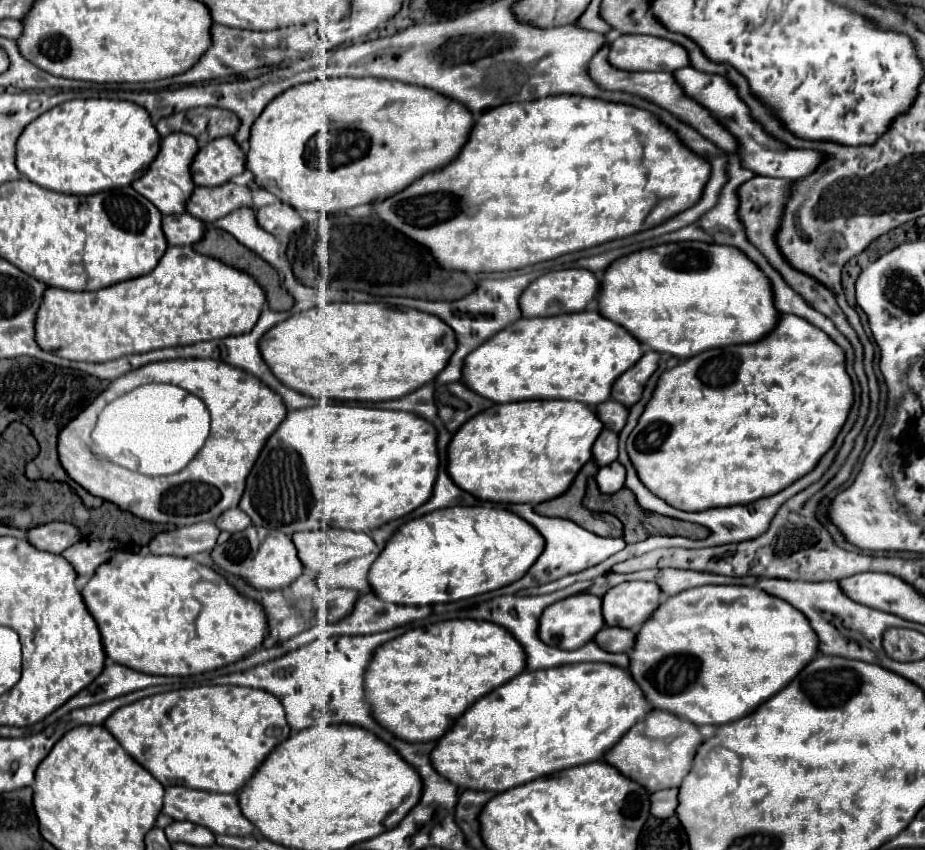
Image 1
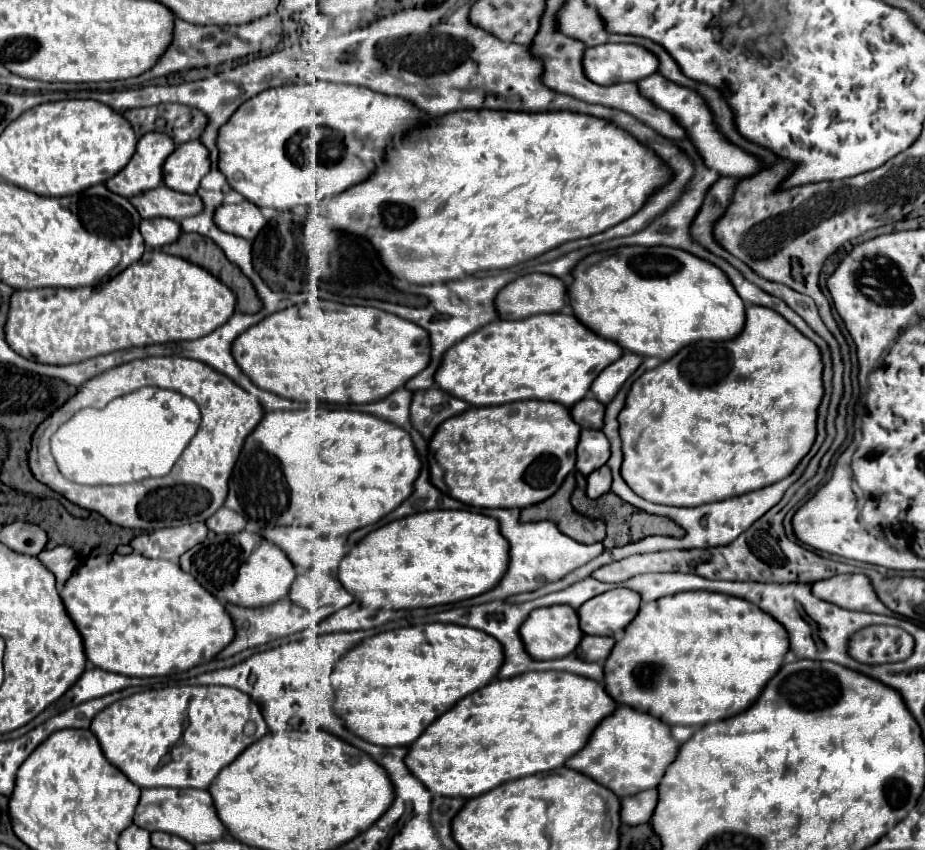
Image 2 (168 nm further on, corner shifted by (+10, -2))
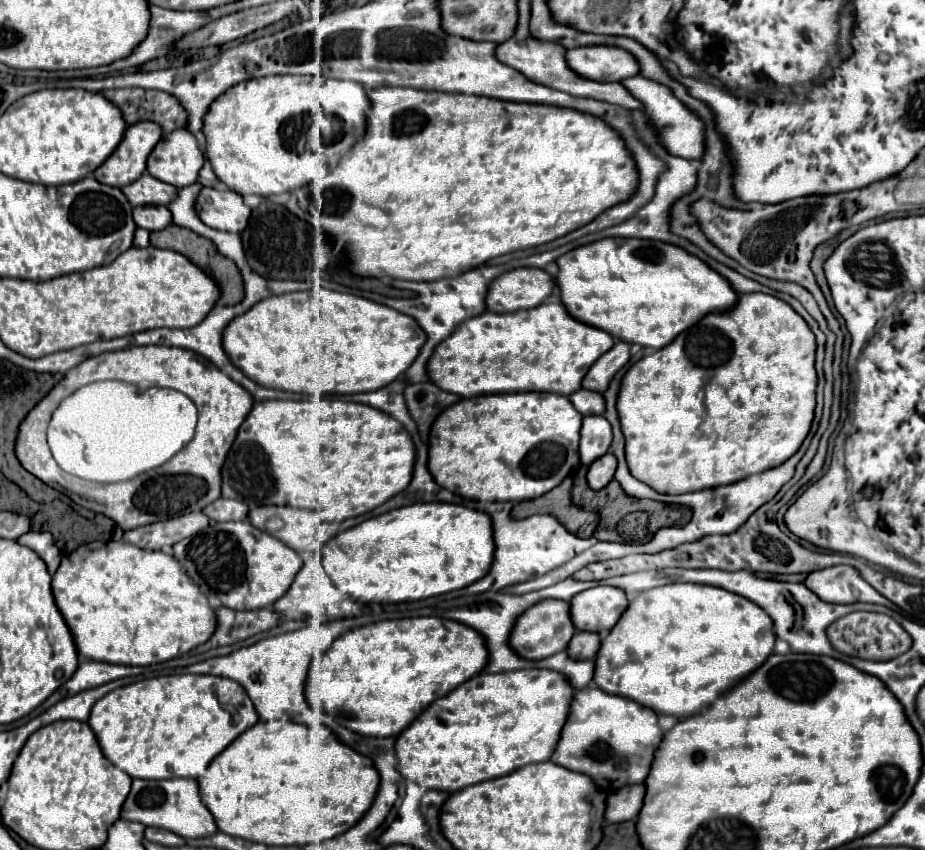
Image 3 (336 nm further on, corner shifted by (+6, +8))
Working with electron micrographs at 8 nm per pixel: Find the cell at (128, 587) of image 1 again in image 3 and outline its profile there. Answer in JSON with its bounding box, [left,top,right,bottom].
[51,540,215,665]

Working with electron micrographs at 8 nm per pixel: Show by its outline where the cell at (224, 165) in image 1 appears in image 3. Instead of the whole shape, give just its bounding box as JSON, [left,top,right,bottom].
[147,129,203,189]

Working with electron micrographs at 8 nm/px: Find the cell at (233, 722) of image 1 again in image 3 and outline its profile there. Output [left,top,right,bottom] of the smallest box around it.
[89,675,257,779]

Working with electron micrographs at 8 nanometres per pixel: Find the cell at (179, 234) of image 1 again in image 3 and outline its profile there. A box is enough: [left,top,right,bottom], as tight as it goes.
[133,205,171,231]

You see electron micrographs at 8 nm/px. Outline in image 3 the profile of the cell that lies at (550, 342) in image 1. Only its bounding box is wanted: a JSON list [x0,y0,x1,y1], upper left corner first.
[427,295,615,397]

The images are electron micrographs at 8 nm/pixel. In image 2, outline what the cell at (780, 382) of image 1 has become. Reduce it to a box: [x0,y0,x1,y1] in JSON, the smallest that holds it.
[619,307,823,507]

